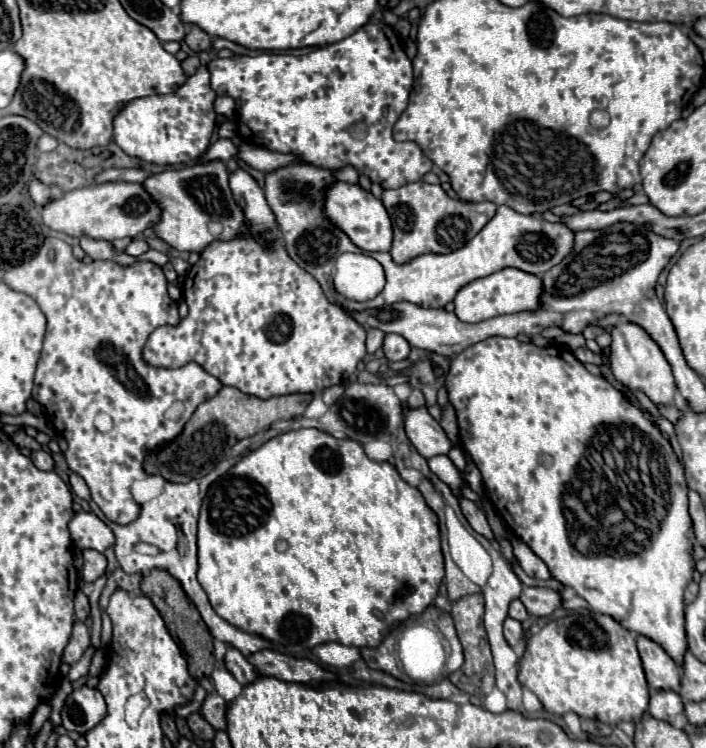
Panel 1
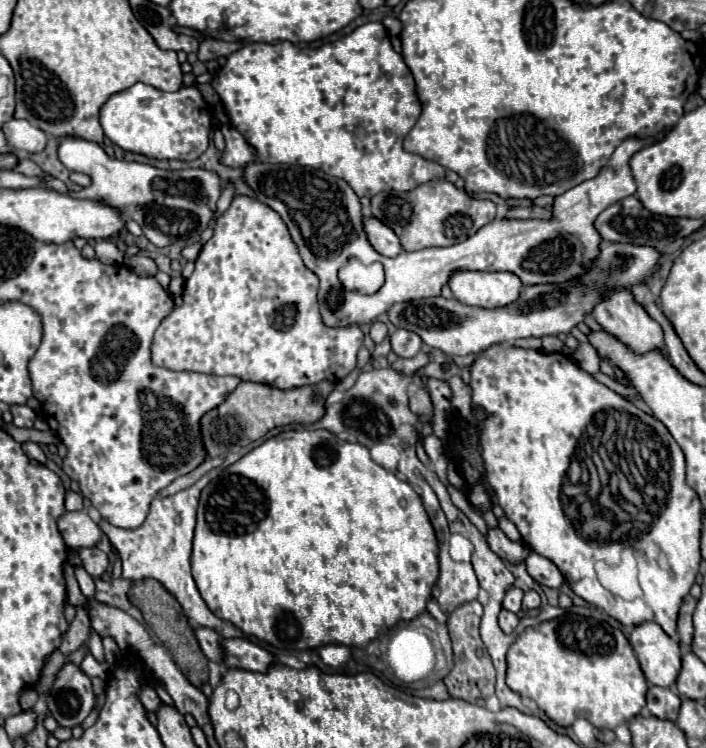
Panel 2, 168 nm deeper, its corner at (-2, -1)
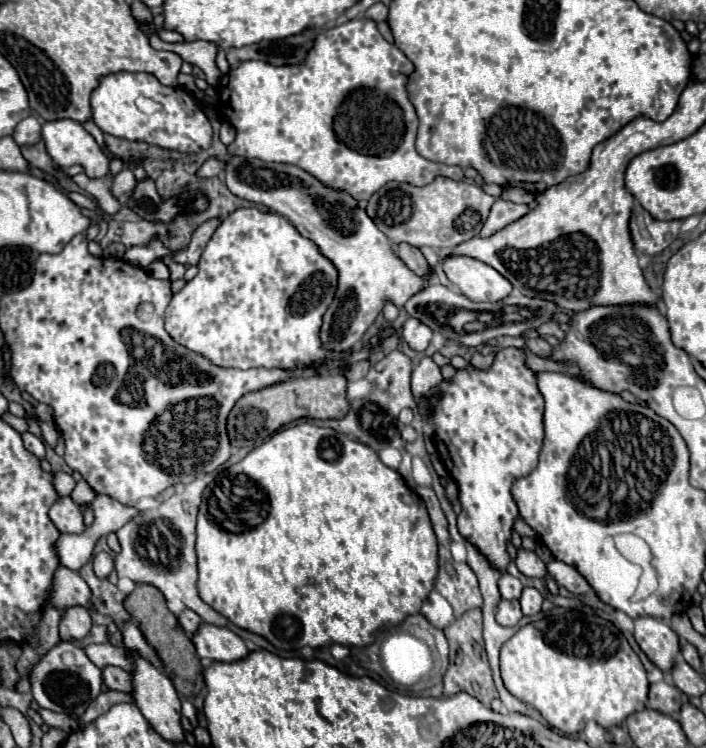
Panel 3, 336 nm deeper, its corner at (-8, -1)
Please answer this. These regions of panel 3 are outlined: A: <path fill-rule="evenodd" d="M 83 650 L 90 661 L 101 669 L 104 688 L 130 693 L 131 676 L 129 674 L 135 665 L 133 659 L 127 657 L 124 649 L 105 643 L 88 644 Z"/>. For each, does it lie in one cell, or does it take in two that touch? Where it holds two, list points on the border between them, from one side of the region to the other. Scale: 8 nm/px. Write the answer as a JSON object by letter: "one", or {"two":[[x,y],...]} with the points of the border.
{"A":{"two":[[101,669],[105,665],[111,664],[120,666],[129,673]]}}

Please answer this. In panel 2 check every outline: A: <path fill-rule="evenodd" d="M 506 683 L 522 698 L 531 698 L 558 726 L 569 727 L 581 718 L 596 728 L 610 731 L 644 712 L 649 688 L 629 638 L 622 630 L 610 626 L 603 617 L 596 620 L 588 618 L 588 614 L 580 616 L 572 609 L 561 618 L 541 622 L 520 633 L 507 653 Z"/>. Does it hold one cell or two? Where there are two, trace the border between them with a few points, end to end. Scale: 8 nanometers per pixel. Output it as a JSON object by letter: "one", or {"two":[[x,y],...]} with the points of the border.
{"A":"one"}

